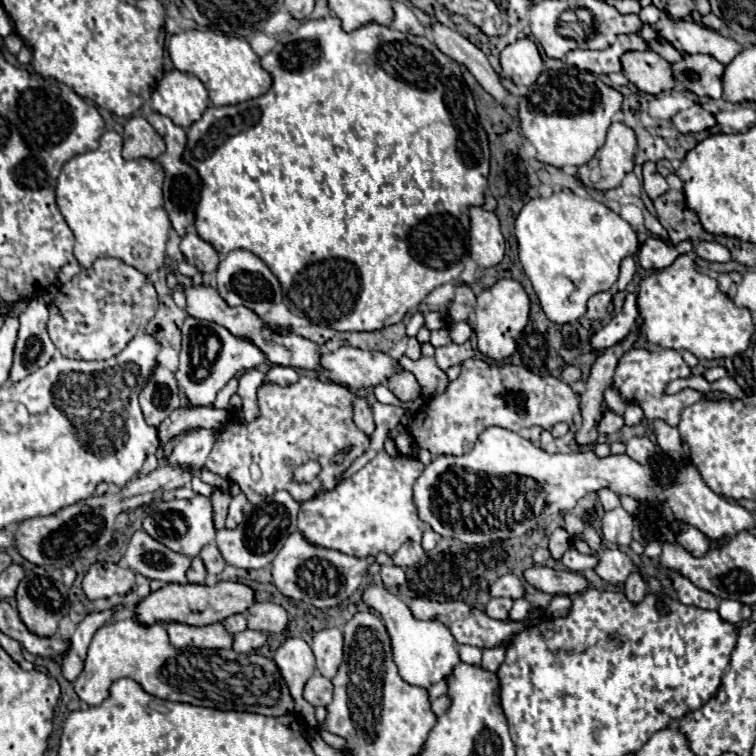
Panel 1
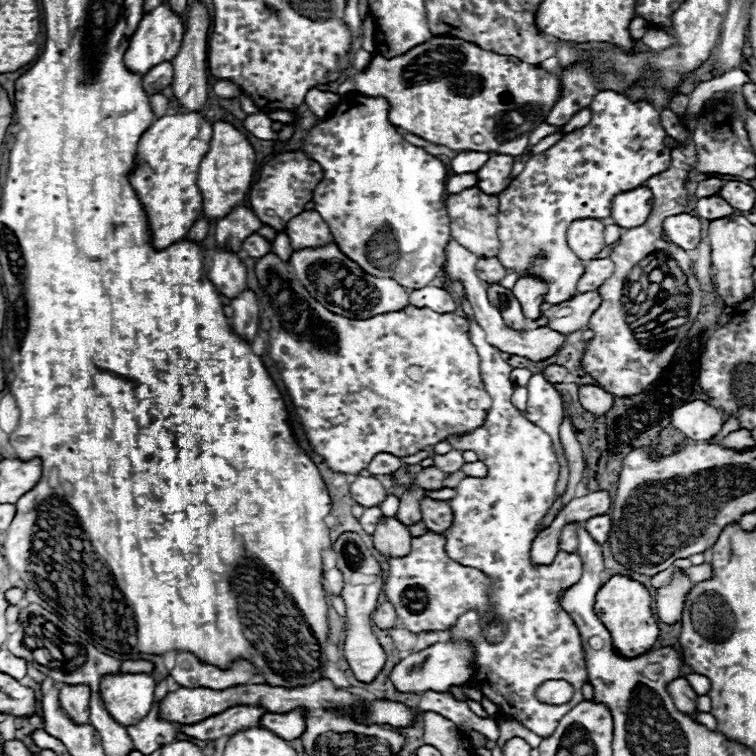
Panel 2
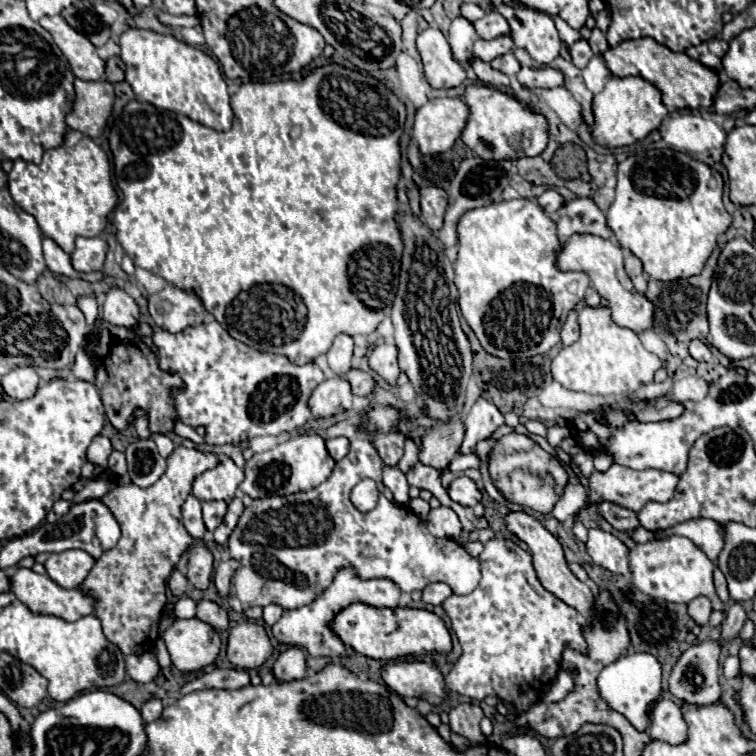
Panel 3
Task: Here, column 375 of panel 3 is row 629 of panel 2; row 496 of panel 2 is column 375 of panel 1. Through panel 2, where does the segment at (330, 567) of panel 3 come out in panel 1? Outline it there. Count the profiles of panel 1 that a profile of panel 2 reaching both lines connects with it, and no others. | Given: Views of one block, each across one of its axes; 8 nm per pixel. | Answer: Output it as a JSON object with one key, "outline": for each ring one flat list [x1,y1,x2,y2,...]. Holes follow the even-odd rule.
{"outline":[[380,450,364,468,342,480,330,492,302,502,298,512,298,530,306,542,344,552,348,556,366,558,386,552,392,556,404,542,420,542,426,522,418,518,412,498,412,484,424,470,424,464,412,456,388,456]]}

